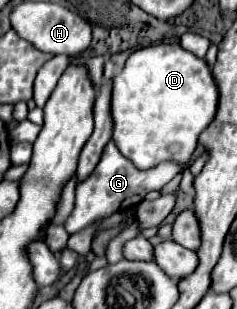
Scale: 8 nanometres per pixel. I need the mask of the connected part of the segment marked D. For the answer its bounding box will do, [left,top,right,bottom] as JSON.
[112,44,218,170]

